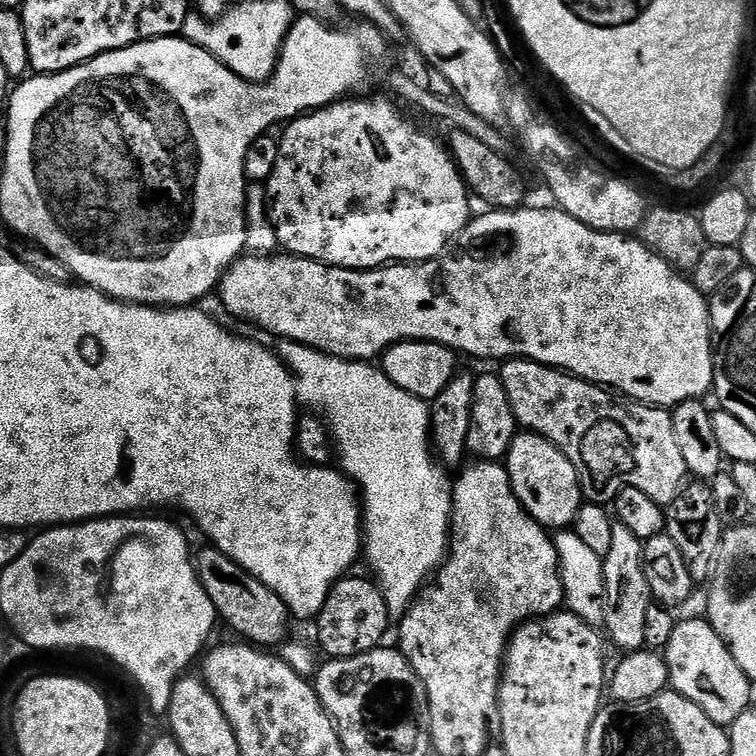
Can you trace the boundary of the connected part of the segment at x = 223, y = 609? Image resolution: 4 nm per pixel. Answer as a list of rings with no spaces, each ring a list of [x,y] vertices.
[[[205,546],[201,552],[197,551],[194,563],[202,582],[202,590],[206,590],[210,602],[214,602],[217,617],[226,627],[233,628],[240,635],[237,637],[241,641],[264,650],[272,650],[275,649],[275,644],[283,645],[289,639],[290,613],[282,598],[274,594],[274,590],[267,588],[260,580],[255,580],[250,573],[242,570],[242,566],[238,566],[226,554],[211,546]]]

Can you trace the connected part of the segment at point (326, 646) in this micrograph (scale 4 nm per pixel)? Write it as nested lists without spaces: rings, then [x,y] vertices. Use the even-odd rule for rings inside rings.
[[[349,574],[330,590],[320,615],[315,617],[316,636],[320,639],[319,651],[325,652],[325,657],[345,660],[368,652],[372,648],[381,647],[384,635],[388,632],[388,607],[384,594],[371,579],[363,580],[357,574]]]

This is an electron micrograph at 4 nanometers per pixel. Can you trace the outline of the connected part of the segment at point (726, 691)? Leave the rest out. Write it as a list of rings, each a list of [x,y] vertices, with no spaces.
[[[707,619],[683,620],[676,625],[674,634],[670,634],[670,642],[662,652],[668,663],[668,683],[671,691],[680,696],[690,698],[694,706],[698,706],[710,718],[710,722],[721,726],[730,726],[753,703],[753,681],[734,662],[734,654],[726,646],[726,642],[709,624]]]

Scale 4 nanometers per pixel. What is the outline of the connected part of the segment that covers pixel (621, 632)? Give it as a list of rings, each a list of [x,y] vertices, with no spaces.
[[[614,523],[614,535],[610,541],[610,554],[604,561],[604,623],[603,631],[608,631],[607,639],[617,644],[621,653],[639,652],[644,648],[646,638],[646,610],[654,603],[650,582],[646,582],[644,573],[644,546],[641,540],[634,538],[626,526]]]

